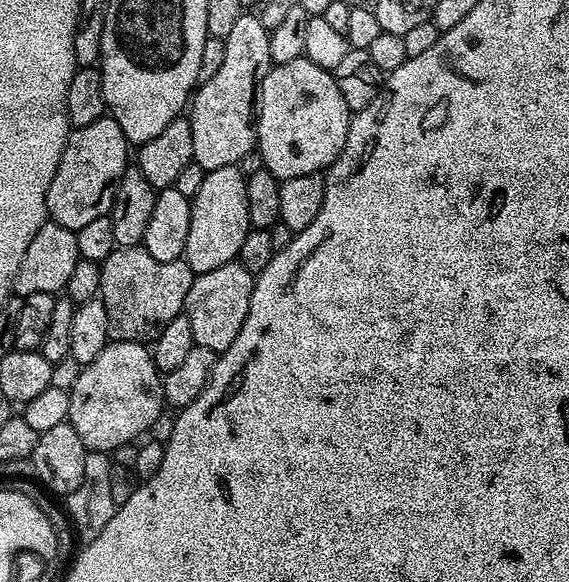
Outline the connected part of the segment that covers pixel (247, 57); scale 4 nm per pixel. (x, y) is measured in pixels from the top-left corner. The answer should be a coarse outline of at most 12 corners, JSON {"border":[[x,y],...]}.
{"border":[[235,24],[187,118],[193,162],[236,165],[257,146],[269,33]]}

